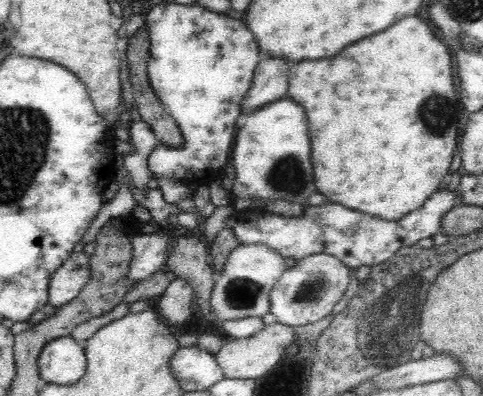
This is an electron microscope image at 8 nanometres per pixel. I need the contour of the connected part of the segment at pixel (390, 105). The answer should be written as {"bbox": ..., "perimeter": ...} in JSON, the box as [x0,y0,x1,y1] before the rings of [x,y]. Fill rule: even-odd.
{"bbox":[289,16,457,220],"perimeter":[[[407,16],[372,36],[367,36],[339,52],[335,56],[335,72],[333,72],[333,58],[323,60],[301,60],[289,70],[289,96],[305,106],[307,118],[309,118],[309,134],[311,134],[311,148],[313,148],[313,166],[315,166],[315,184],[317,188],[329,198],[339,204],[355,211],[363,211],[363,214],[373,215],[373,218],[387,220],[400,219],[401,215],[407,214],[419,208],[429,196],[437,191],[437,186],[447,174],[447,170],[453,158],[453,152],[457,148],[457,128],[455,128],[455,106],[453,104],[427,104],[427,102],[455,102],[455,88],[453,88],[453,66],[451,66],[451,54],[442,37],[435,36],[433,25],[419,16]]]}

